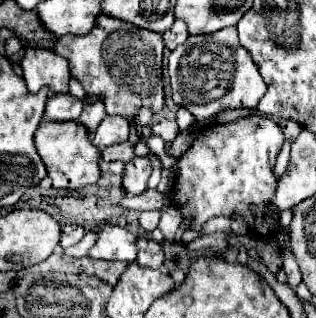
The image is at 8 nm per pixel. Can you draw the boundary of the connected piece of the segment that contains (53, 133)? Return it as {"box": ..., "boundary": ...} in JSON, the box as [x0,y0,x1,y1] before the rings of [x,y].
{"box":[36,121,100,189],"boundary":[[[42,121],[36,131],[36,149],[56,189],[82,189],[100,179],[100,149],[90,143],[88,129],[78,121]]]}

